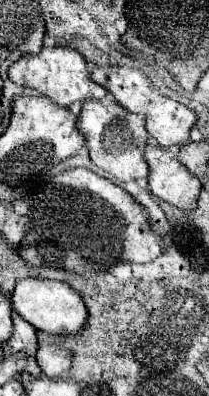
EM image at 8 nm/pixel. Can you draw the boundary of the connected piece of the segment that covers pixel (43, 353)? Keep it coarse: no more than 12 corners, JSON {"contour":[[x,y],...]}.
{"contour":[[40,345],[36,361],[46,377],[66,377],[72,353]]}

